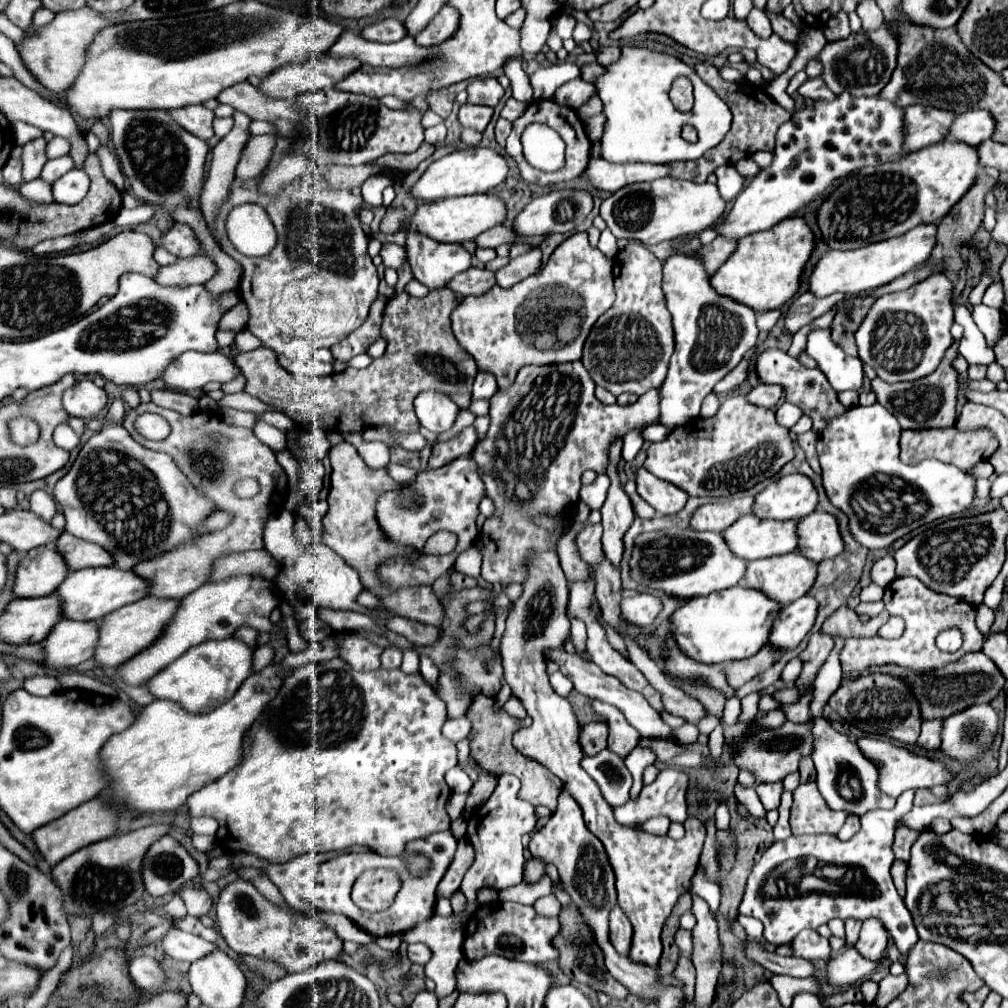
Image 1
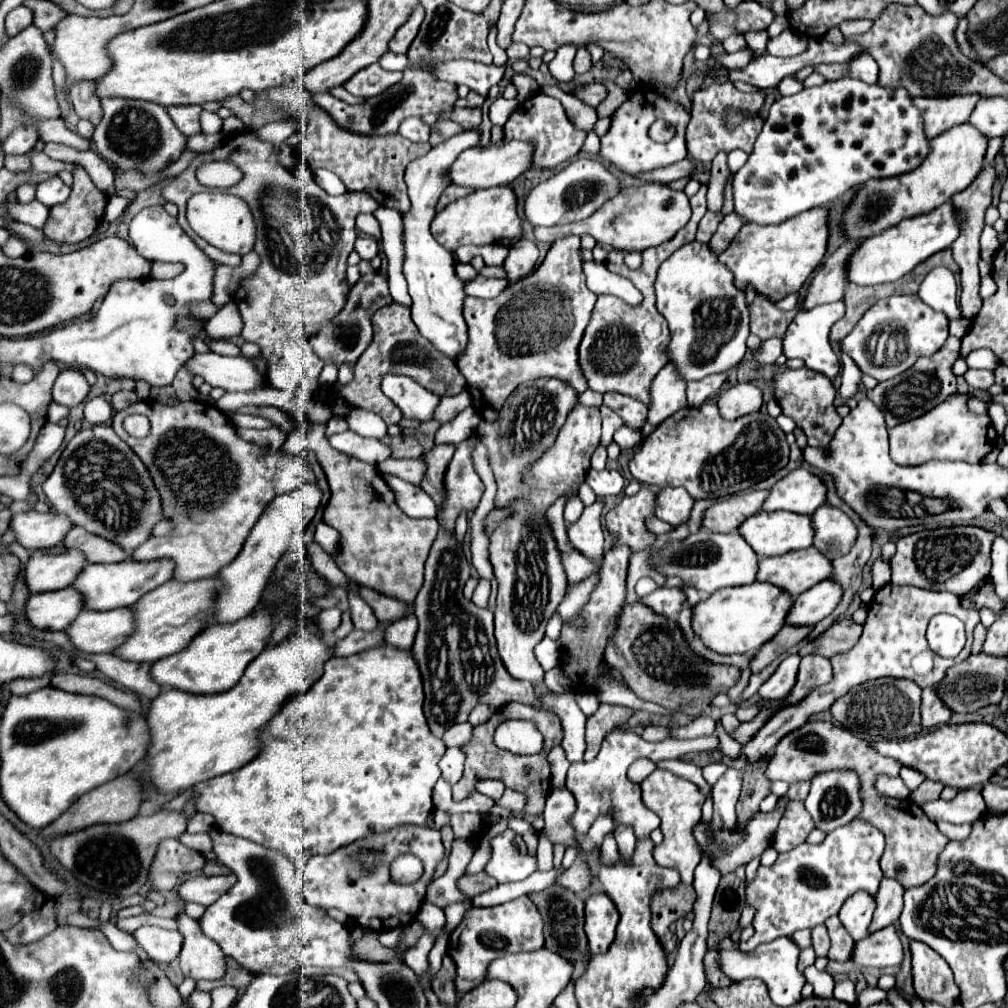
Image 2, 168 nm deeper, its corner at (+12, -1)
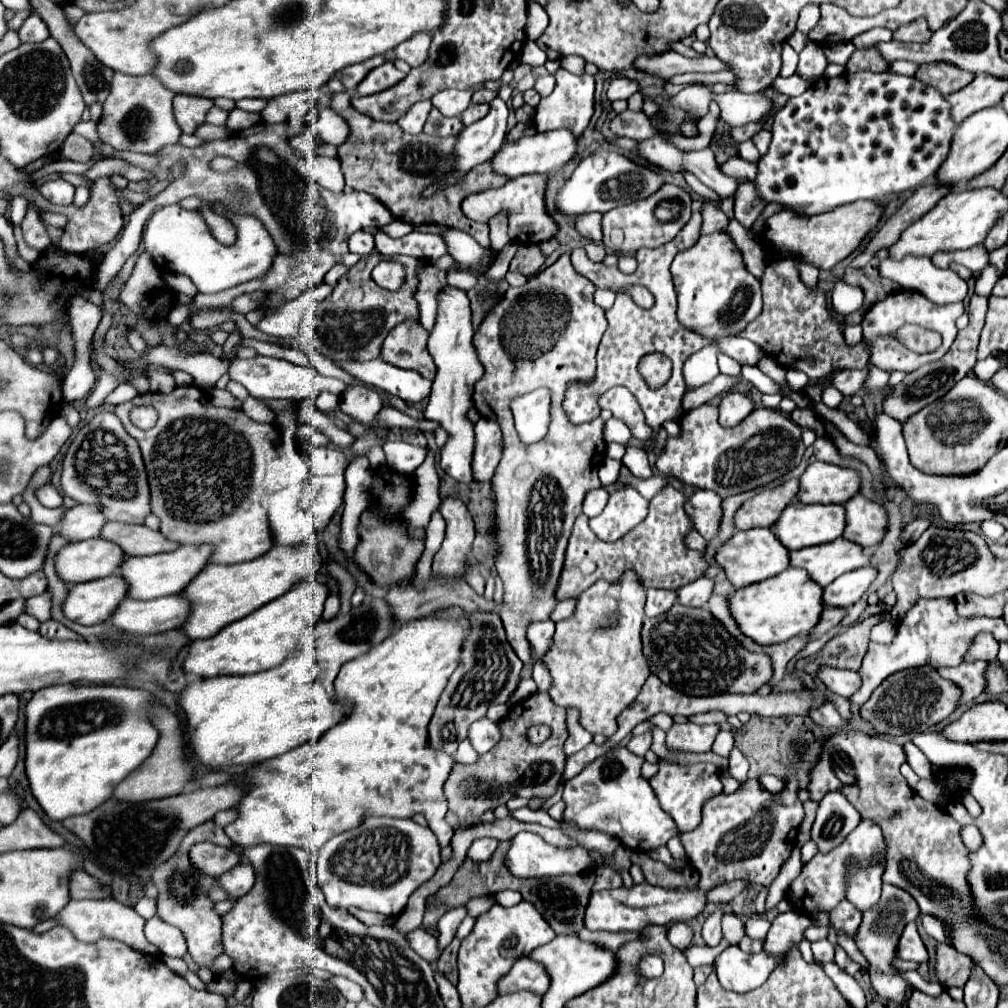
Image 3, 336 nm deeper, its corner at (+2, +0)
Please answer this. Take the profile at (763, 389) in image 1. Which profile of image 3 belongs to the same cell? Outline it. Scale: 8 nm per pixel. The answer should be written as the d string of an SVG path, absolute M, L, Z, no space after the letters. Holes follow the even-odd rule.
M732 391L722 397L718 403L718 421L722 427L734 427L738 425L750 411L754 409L754 403L748 395L742 395L738 391Z

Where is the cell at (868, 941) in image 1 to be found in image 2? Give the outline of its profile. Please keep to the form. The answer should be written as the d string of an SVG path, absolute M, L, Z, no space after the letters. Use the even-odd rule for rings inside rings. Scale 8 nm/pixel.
M860 892L860 894L848 898L848 902L844 902L838 918L844 924L844 928L848 930L848 934L854 940L860 940L860 938L868 936L872 912L874 912L872 898L868 898L868 894L864 894L864 892Z

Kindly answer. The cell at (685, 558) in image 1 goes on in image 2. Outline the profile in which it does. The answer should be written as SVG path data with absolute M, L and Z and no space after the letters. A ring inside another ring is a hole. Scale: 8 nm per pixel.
M700 530L684 540L670 540L660 550L648 550L648 564L666 578L678 576L684 586L712 594L724 586L752 584L756 578L756 552L736 534L712 534Z

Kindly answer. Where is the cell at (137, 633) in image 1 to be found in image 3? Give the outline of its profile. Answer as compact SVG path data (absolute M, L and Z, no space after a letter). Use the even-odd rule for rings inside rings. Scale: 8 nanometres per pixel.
M312 539L300 545L274 547L266 555L256 557L252 561L244 561L244 563L232 563L232 565L210 563L182 591L182 595L192 601L192 613L188 621L182 625L182 629L192 641L212 637L216 631L220 631L228 623L238 621L240 617L246 617L258 607L284 595L300 579L316 575L320 567L322 567L322 557L318 553L316 541Z

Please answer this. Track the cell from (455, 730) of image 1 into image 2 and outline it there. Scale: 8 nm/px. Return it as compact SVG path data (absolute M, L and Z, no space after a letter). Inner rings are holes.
M464 722L464 724L454 724L454 726L450 726L450 728L444 732L442 742L444 742L446 748L450 748L450 746L462 746L464 742L468 742L470 734L472 734L472 726L470 726L468 722Z

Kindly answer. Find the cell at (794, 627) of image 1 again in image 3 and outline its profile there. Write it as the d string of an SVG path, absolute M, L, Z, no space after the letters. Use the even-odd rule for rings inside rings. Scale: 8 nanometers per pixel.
M862 567L862 569L854 569L854 571L840 575L834 583L826 585L826 593L824 593L826 607L854 605L868 591L868 587L876 579L876 575L878 575L878 571L874 567Z

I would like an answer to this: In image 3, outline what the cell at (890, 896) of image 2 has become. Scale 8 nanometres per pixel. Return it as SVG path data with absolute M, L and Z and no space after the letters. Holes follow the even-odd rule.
M882 885L880 901L876 903L876 907L862 913L862 923L854 935L854 941L860 949L860 953L868 961L868 975L870 975L870 983L872 983L874 991L880 997L884 997L886 1001L892 1001L896 1005L904 1003L910 983L892 965L892 961L896 959L896 947L898 947L898 941L900 941L900 935L902 935L906 923L916 921L918 915L920 915L918 903L910 897L910 893L906 893L904 889L898 889L894 885Z

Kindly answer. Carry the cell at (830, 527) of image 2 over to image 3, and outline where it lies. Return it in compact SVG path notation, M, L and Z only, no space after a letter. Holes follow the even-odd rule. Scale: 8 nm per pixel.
M858 495L846 503L846 521L846 539L876 549L886 535L888 509L882 501Z

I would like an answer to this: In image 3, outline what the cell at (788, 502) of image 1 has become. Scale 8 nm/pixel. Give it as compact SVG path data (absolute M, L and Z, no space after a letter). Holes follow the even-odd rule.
M812 463L800 479L798 501L802 503L846 503L860 493L860 473L832 463Z

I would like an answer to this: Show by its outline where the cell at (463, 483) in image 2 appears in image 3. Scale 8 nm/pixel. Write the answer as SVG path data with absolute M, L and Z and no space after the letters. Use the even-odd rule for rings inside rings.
M480 417L474 431L476 431L474 477L476 481L490 481L502 457L502 429L498 421Z

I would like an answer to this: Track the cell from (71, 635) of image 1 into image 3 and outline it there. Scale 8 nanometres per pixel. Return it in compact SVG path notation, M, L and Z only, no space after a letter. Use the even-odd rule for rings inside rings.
M168 595L150 601L124 599L108 619L132 635L154 635L180 627L190 617L190 601L182 595Z

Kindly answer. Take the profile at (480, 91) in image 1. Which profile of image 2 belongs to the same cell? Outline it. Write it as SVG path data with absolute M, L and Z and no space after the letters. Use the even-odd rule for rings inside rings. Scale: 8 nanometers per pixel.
M468 92L468 96L466 98L460 98L458 102L456 102L456 106L468 106L468 108L480 108L482 104L484 104L484 96L482 94L478 94L478 92Z

